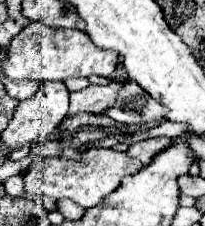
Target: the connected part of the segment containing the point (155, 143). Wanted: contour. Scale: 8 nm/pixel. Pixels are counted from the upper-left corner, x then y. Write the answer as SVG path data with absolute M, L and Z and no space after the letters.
M156 137L156 139L146 139L146 141L138 141L134 145L130 145L128 155L138 157L142 161L142 165L148 165L156 153L162 153L162 149L168 149L172 145L172 139L168 137Z

